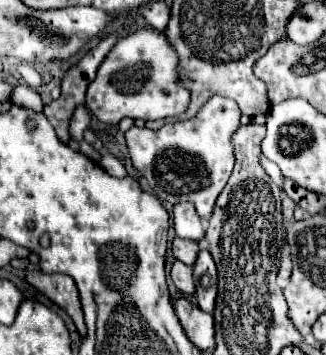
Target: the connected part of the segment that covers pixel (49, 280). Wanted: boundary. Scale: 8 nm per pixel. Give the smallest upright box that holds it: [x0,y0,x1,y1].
[26,270,86,336]

